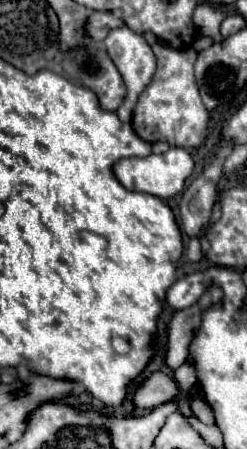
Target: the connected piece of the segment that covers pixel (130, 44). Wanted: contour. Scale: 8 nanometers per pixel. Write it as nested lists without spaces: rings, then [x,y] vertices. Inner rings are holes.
[[[127,25],[113,29],[105,39],[107,53],[115,61],[115,67],[125,79],[127,97],[118,108],[117,115],[122,122],[130,122],[137,103],[137,95],[143,85],[151,81],[155,73],[155,55],[143,35],[131,31]]]

